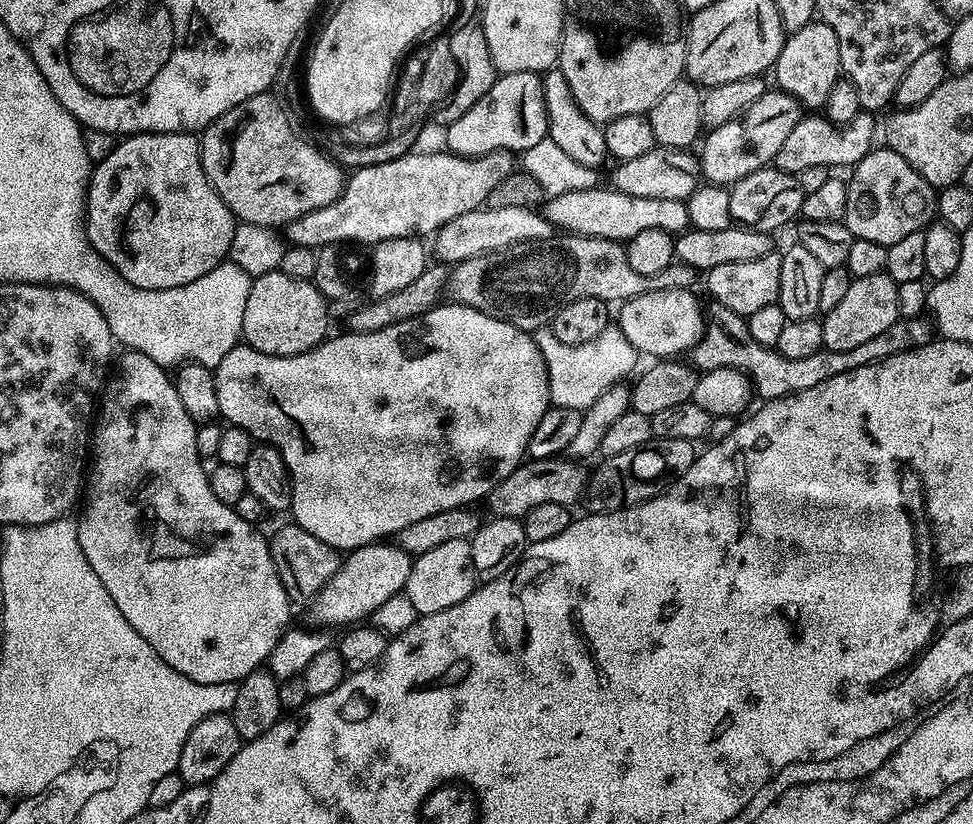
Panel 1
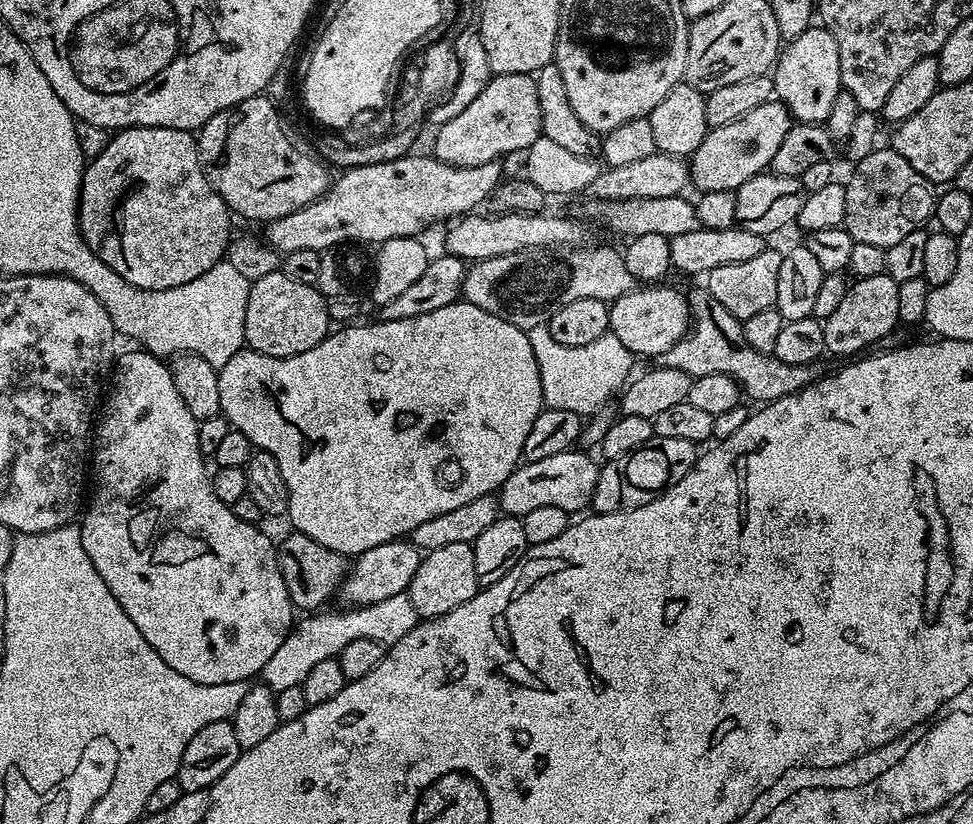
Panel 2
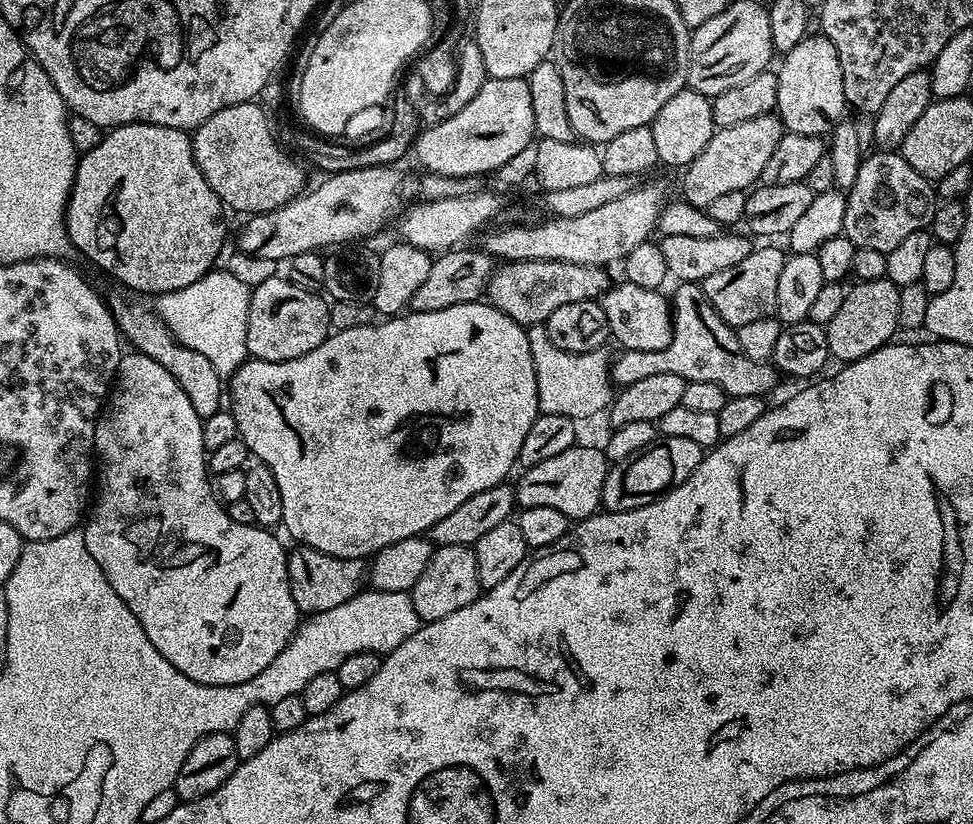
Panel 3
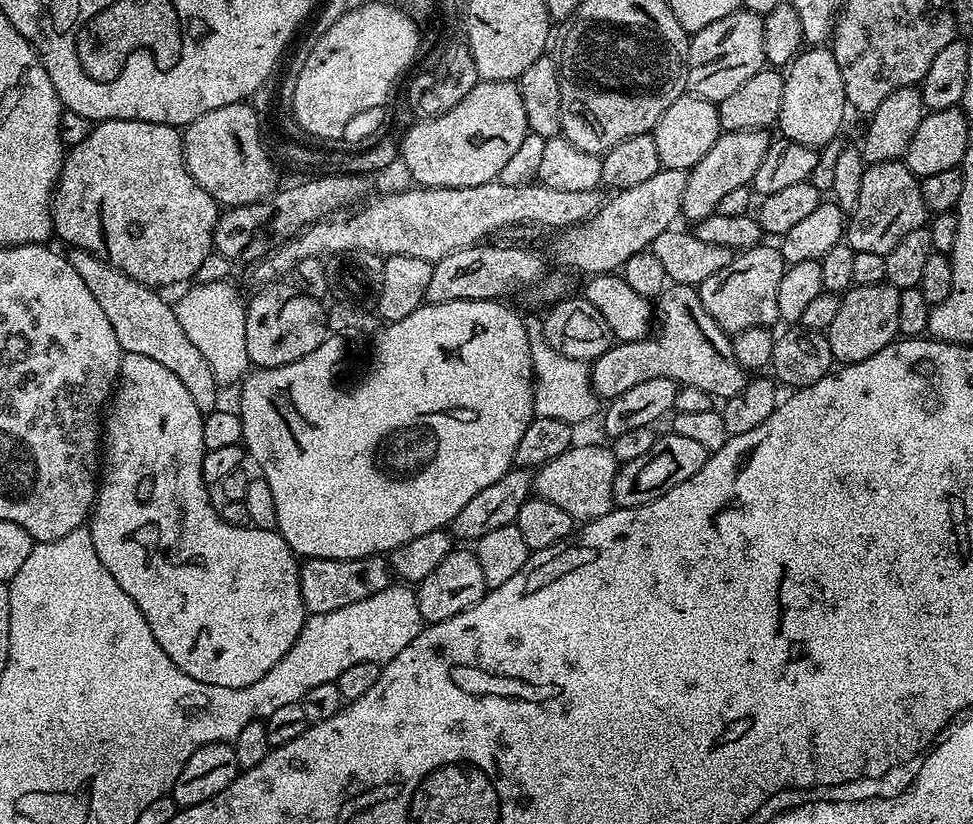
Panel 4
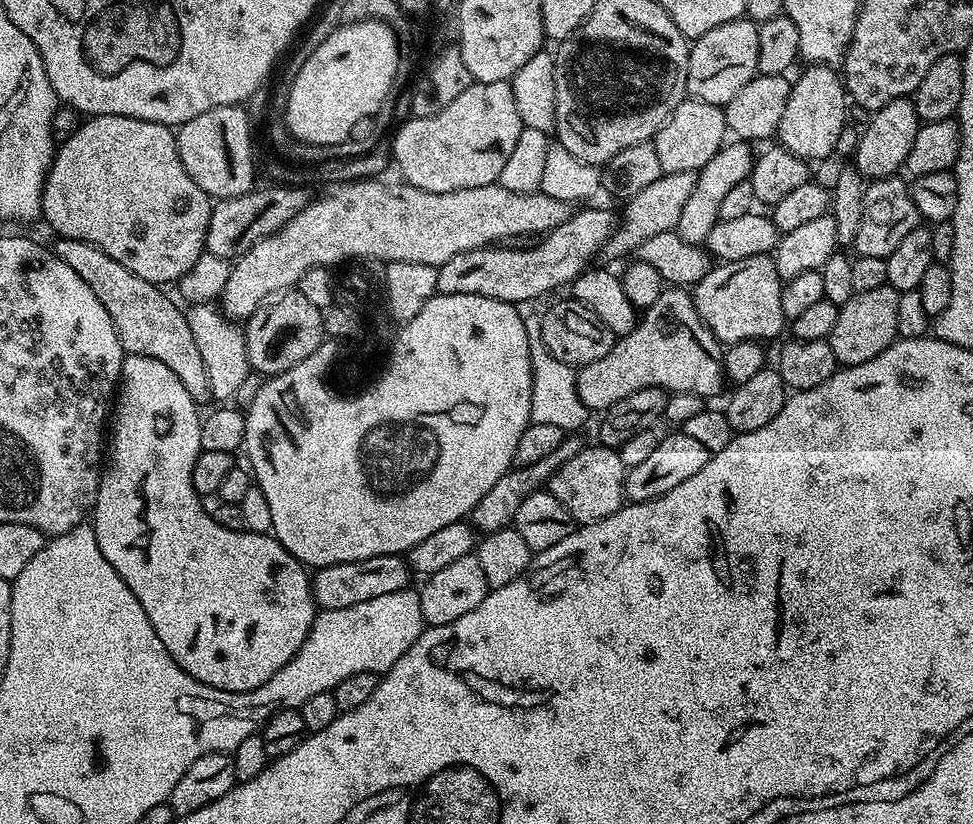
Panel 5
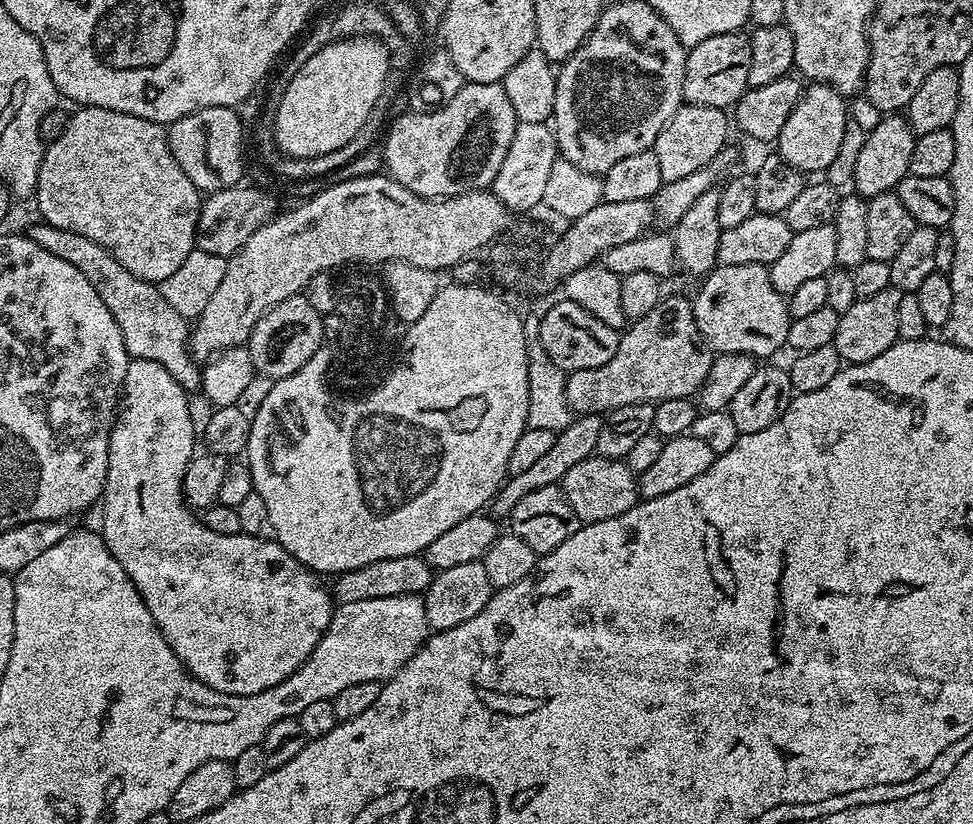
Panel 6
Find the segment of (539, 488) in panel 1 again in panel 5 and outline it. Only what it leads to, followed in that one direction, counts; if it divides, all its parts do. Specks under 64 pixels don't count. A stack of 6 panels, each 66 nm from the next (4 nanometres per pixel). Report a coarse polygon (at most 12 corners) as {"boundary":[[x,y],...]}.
{"boundary":[[581,447],[546,491],[577,525],[623,508],[615,448]]}

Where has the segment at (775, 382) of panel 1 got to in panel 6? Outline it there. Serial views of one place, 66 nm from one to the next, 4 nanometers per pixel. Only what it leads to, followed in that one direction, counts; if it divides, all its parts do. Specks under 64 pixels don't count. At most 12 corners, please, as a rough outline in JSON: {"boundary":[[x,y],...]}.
{"boundary":[[686,295],[566,375],[576,416],[692,398],[714,353]]}

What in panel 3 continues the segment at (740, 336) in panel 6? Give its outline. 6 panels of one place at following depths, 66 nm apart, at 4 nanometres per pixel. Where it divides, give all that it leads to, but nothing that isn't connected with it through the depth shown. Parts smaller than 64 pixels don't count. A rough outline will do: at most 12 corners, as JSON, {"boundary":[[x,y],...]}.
{"boundary":[[753,247],[703,280],[737,329],[775,313],[785,249]]}

